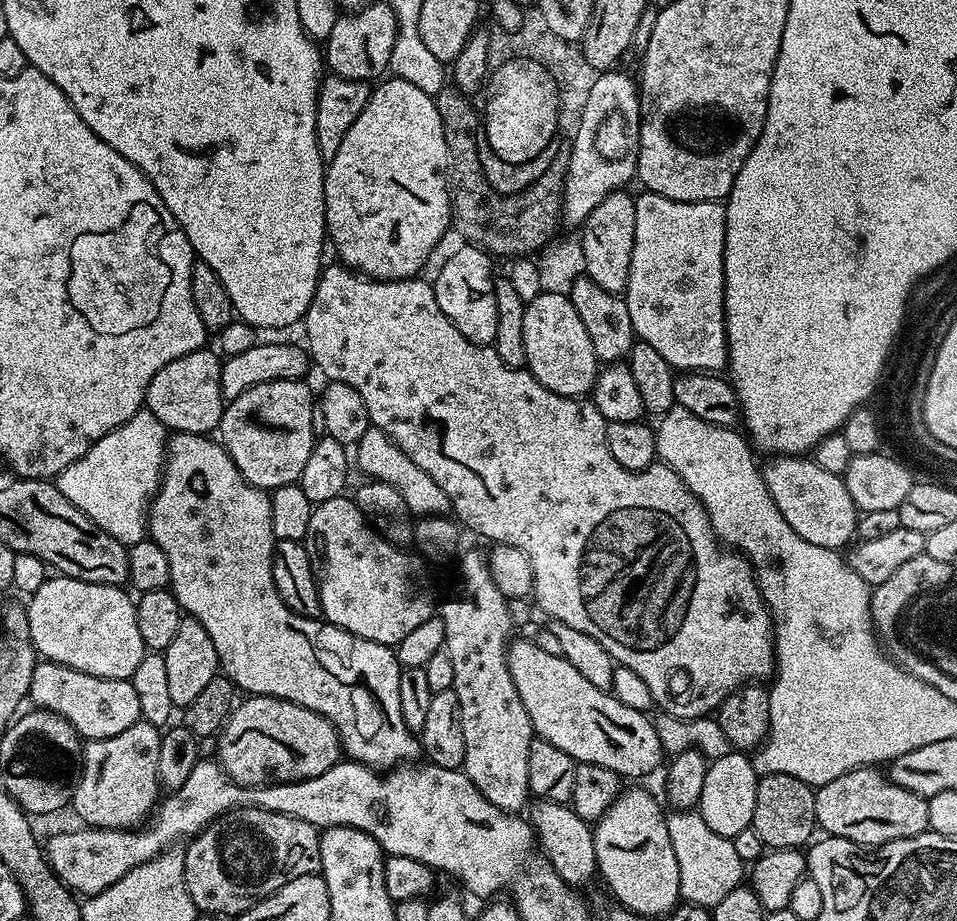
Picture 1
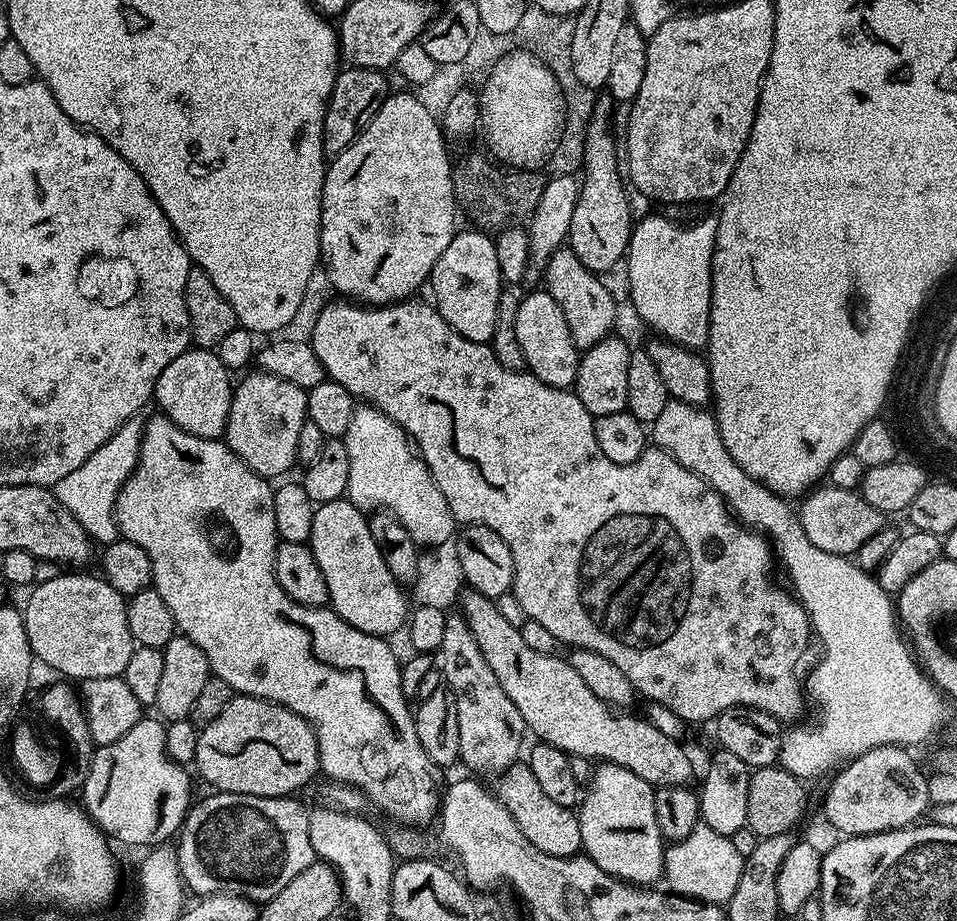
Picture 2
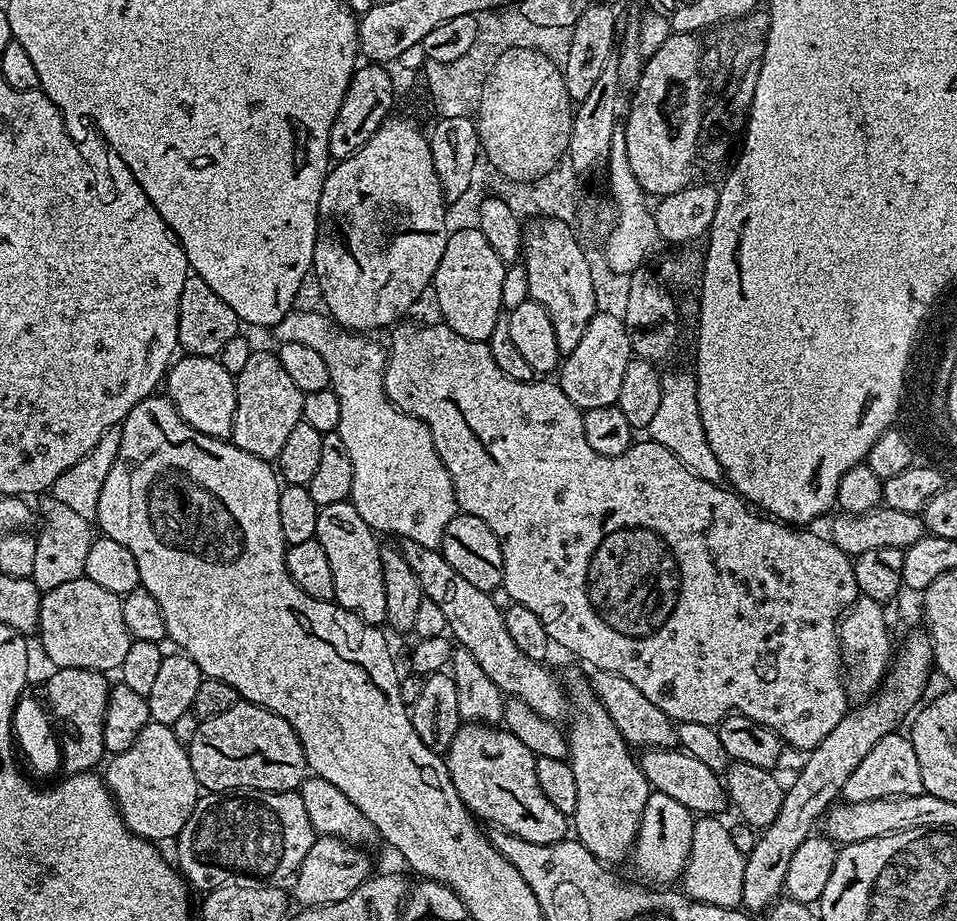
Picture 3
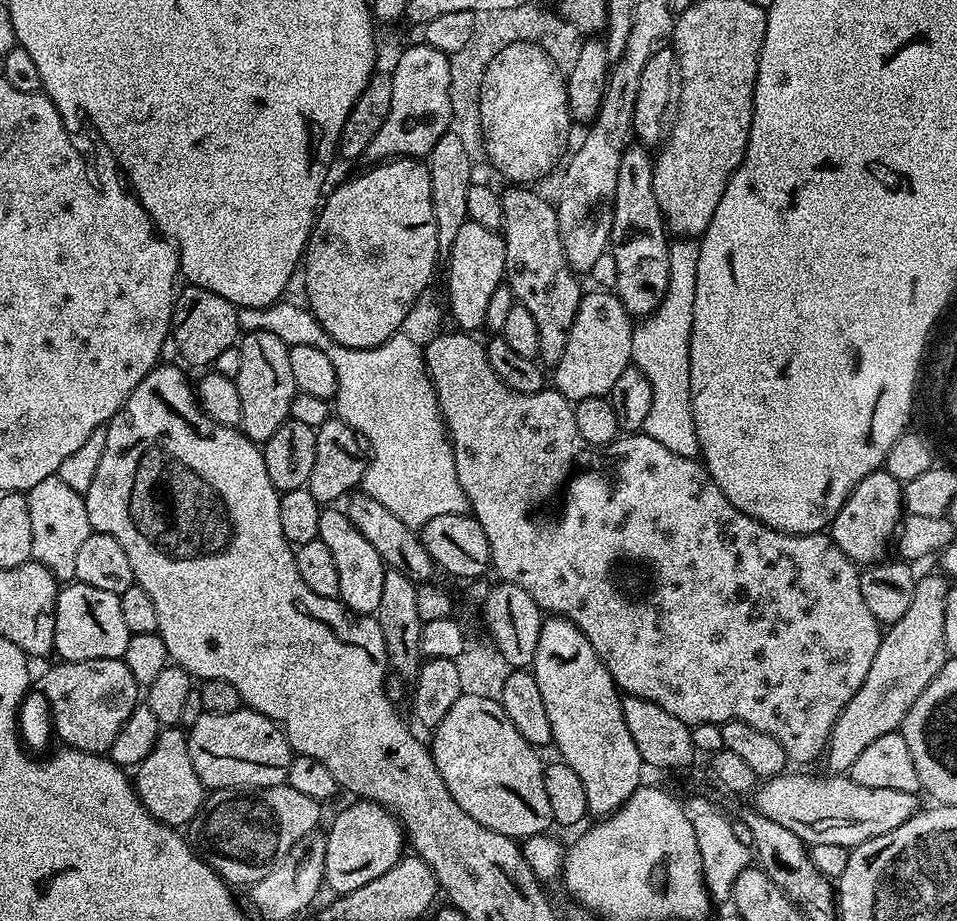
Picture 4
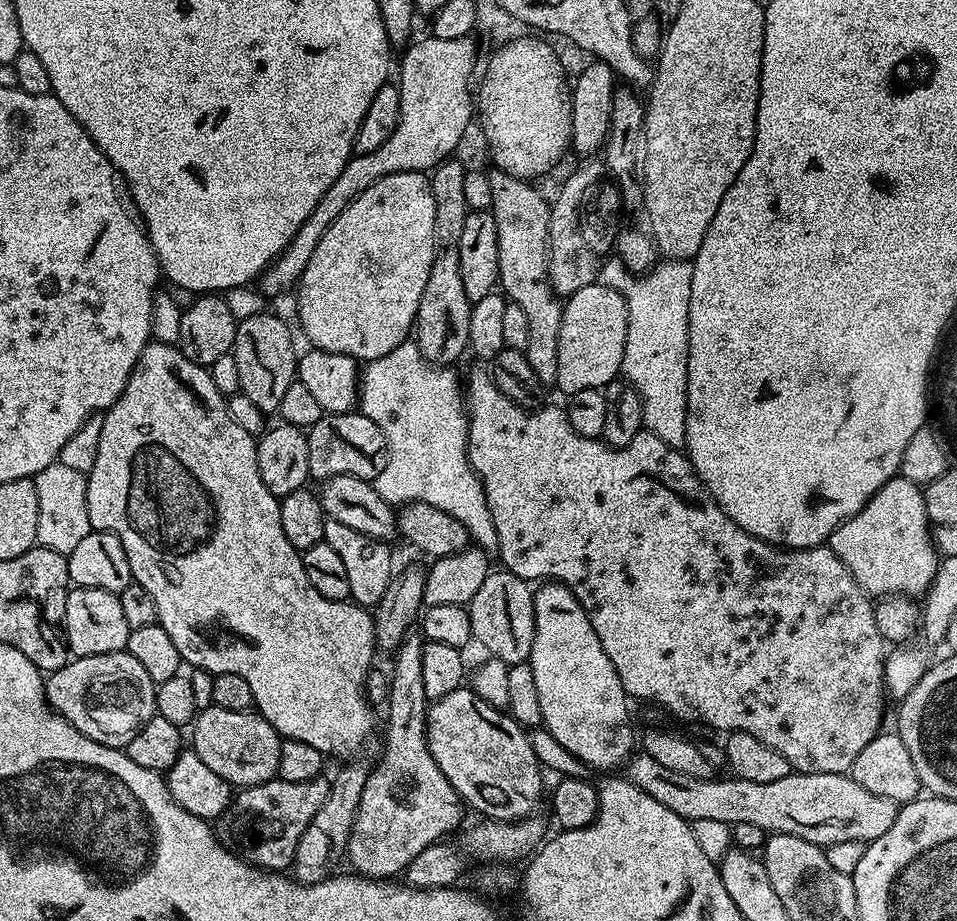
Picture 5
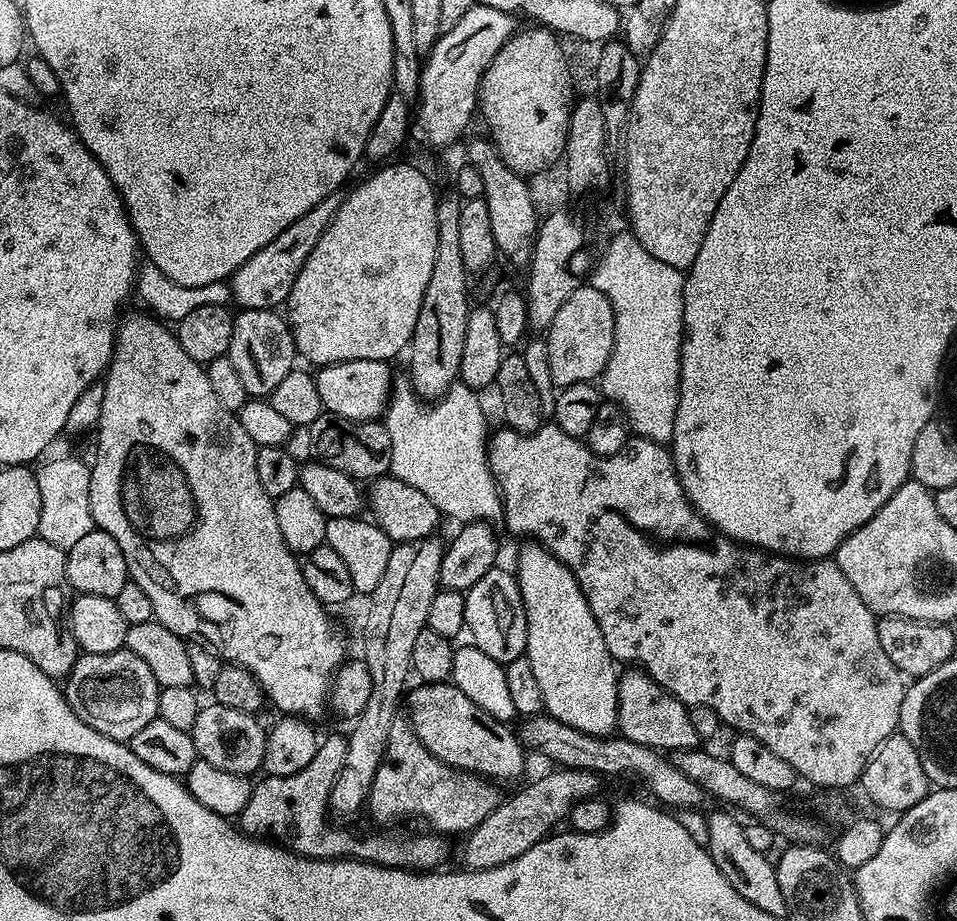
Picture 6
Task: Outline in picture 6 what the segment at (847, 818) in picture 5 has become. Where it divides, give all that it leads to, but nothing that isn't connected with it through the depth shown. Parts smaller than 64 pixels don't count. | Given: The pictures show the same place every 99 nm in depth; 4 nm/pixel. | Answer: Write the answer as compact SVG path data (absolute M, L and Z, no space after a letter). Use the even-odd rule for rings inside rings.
M537 714L519 721L518 735L521 744L529 753L541 752L548 760L553 760L553 765L562 768L577 768L590 770L601 777L607 776L633 776L640 784L648 787L652 796L657 796L661 805L672 810L699 809L700 803L706 800L706 794L698 782L686 778L678 766L672 764L671 759L663 751L638 746L638 742L630 742L625 736L613 734L611 736L591 736L582 734L582 730L574 730L558 718L547 714Z

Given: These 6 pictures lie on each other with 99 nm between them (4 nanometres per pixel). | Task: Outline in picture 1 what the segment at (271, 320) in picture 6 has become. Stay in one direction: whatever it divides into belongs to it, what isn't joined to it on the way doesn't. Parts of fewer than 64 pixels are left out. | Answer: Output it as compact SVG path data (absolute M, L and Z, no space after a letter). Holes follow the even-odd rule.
M304 380L262 382L238 394L224 409L218 429L219 443L255 488L271 490L299 481L314 443L314 392L306 385Z

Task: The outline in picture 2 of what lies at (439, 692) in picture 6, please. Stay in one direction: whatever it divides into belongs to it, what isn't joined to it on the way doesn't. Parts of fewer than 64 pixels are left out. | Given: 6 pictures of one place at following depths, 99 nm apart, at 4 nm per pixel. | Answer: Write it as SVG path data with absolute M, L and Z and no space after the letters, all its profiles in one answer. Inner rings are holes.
M527 766L517 767L508 778L509 783L504 788L502 803L504 809L514 818L514 822L518 822L522 834L526 834L526 838L535 848L542 850L542 854L561 858L575 857L582 848L579 815L571 808L558 806L558 802L550 802L550 798L542 794L534 774L530 774Z

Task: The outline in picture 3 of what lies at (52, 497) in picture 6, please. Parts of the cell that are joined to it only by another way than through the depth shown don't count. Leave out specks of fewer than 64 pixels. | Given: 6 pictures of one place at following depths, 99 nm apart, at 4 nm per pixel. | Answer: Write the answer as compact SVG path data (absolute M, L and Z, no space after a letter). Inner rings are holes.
M48 498L42 506L42 528L37 531L34 550L34 570L31 580L41 593L54 590L63 583L76 581L84 575L87 551L94 539L91 523L79 517L74 510Z

